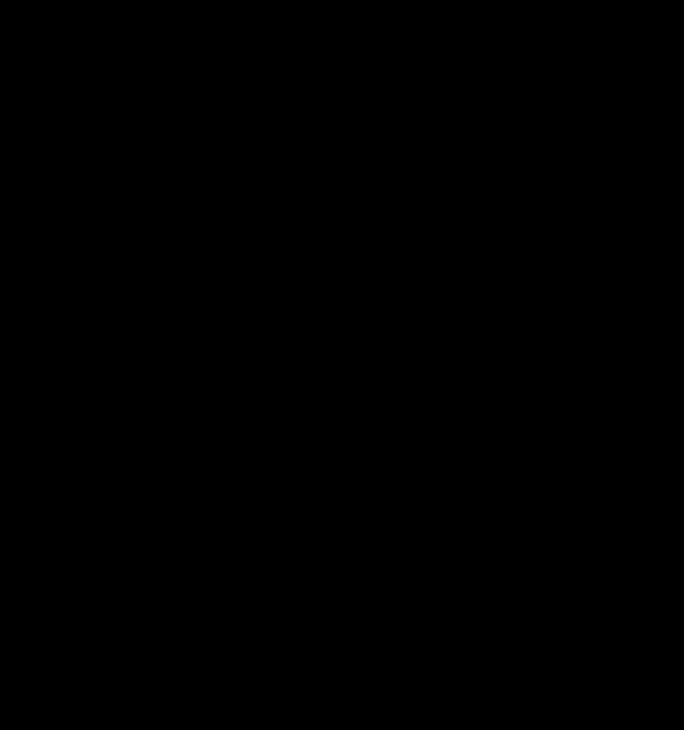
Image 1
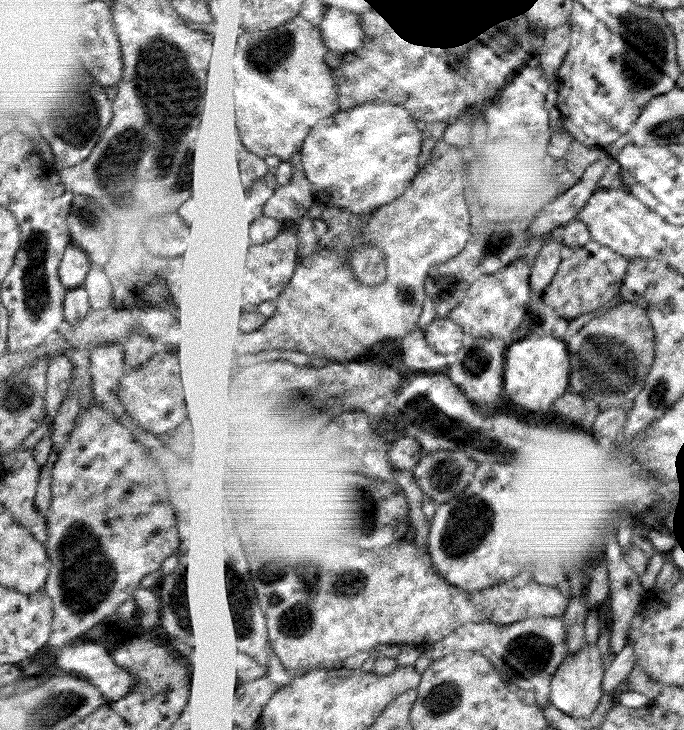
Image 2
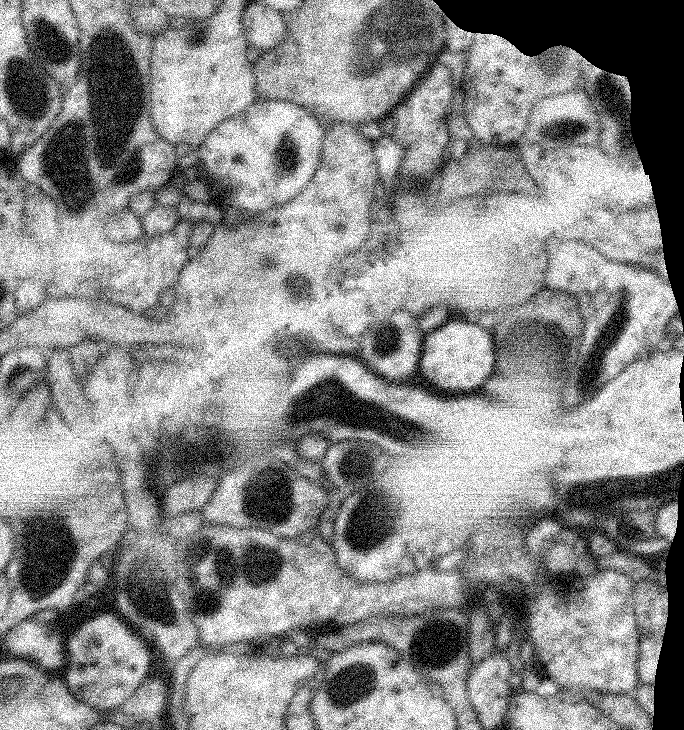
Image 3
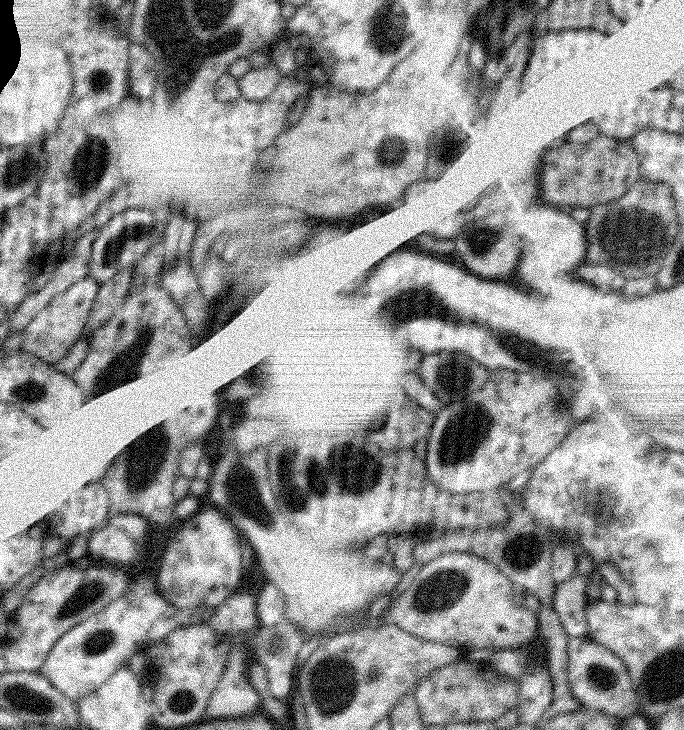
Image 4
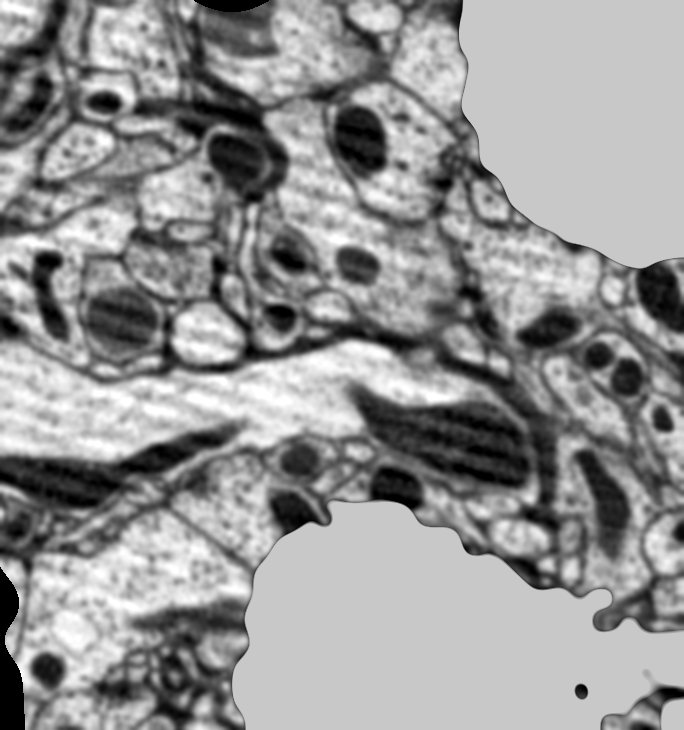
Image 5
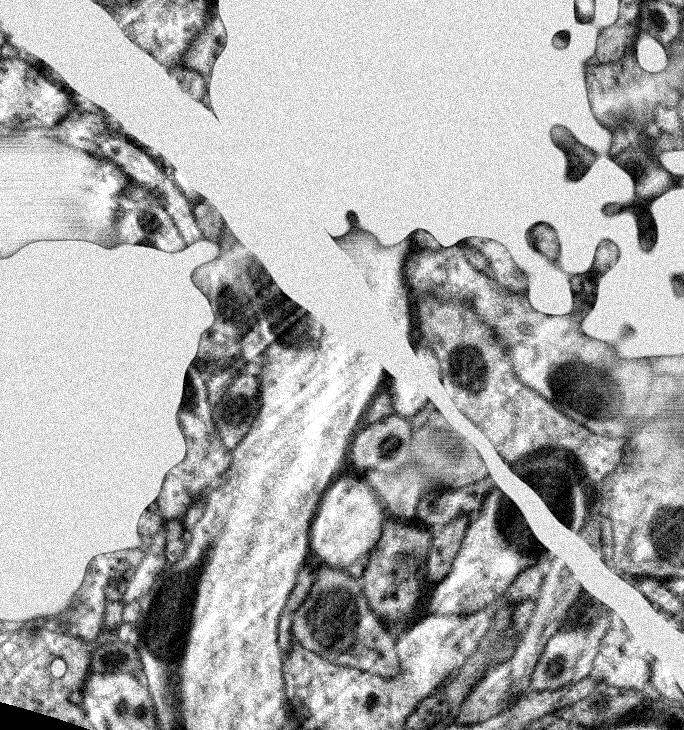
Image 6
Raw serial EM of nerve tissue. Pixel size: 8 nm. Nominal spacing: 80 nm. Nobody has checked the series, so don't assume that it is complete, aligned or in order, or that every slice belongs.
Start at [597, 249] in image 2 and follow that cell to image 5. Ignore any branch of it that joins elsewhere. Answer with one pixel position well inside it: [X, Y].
[178, 272]

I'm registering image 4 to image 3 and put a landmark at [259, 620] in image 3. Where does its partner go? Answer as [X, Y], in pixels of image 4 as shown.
[353, 525]

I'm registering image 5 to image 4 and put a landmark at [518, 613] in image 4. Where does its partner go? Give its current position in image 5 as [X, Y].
[221, 695]

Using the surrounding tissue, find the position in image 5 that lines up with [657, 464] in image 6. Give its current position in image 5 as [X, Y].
[306, 60]

